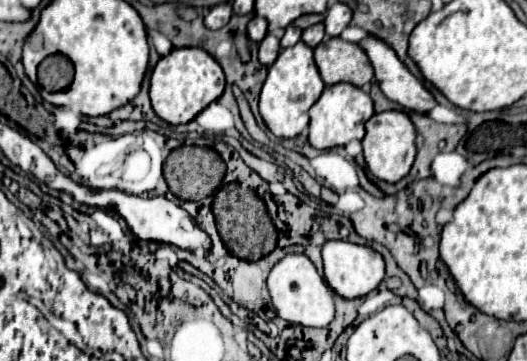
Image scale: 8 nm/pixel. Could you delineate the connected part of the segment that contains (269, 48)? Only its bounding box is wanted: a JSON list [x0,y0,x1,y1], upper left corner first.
[259,35,279,65]

